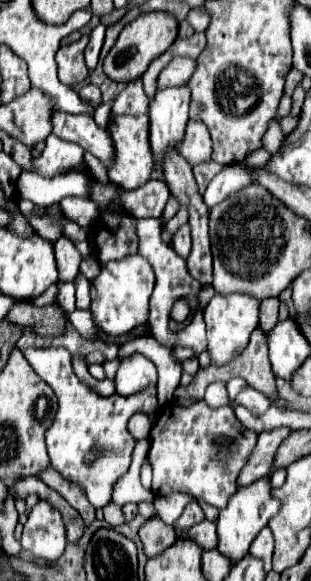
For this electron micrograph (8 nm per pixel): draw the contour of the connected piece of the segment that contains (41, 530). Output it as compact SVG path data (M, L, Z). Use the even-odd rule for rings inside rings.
M38 500L38 504L30 510L28 522L24 524L22 548L48 562L62 556L66 548L66 528L60 512L46 500Z

